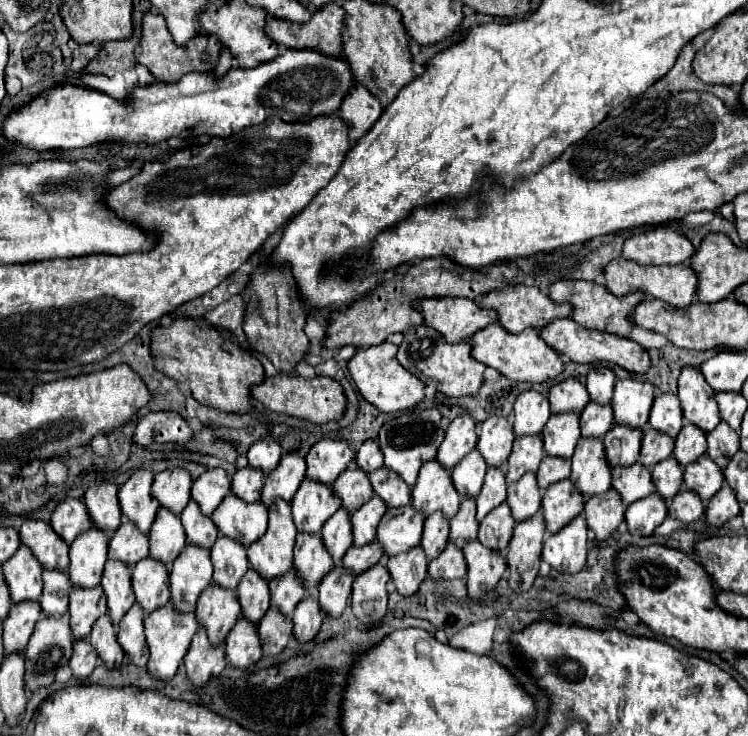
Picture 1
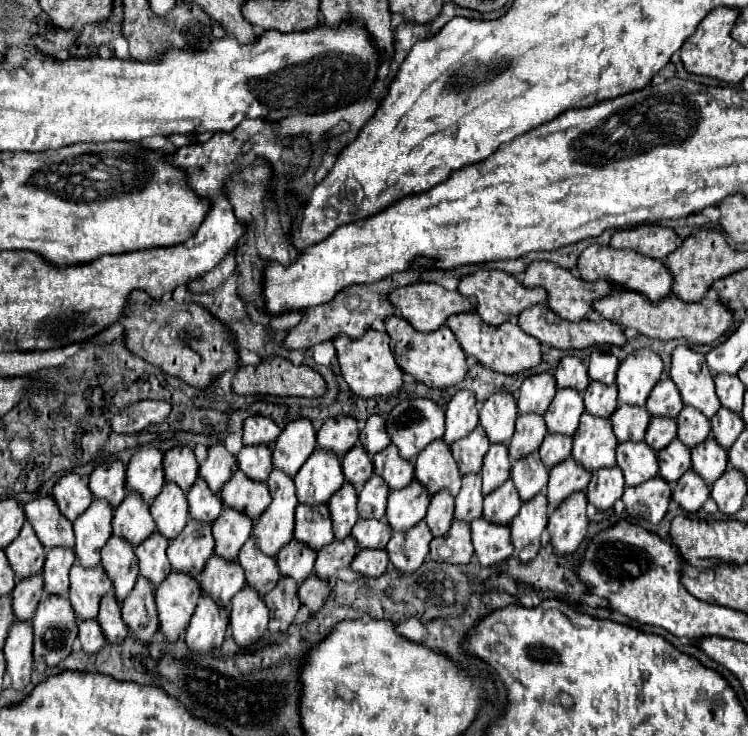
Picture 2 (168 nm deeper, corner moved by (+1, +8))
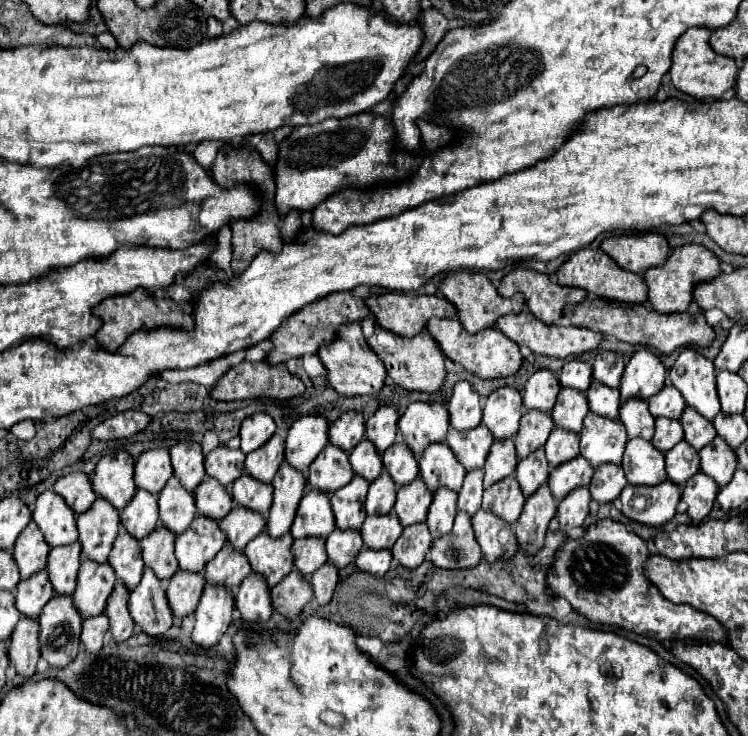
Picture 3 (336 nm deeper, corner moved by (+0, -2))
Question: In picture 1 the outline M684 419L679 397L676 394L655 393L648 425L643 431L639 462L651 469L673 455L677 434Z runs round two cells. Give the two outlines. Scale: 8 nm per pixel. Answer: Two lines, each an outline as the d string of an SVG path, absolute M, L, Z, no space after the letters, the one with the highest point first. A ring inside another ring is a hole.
M656 392L647 426L676 439L683 425L679 397L676 394Z
M647 426L643 431L639 462L647 469L651 469L662 460L674 456L674 446L675 441L669 435Z

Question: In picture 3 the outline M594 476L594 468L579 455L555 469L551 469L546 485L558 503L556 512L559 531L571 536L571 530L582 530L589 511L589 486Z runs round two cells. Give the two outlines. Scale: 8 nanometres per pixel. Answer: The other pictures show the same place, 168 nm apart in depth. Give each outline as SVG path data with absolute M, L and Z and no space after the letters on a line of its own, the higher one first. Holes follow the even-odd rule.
M579 455L573 460L551 469L546 485L550 488L556 503L559 503L573 490L589 487L593 476L593 466Z
M588 487L577 488L561 500L556 512L557 520L559 520L558 530L568 536L571 536L571 530L575 530L575 528L581 531L583 522L590 514L589 502L591 500Z

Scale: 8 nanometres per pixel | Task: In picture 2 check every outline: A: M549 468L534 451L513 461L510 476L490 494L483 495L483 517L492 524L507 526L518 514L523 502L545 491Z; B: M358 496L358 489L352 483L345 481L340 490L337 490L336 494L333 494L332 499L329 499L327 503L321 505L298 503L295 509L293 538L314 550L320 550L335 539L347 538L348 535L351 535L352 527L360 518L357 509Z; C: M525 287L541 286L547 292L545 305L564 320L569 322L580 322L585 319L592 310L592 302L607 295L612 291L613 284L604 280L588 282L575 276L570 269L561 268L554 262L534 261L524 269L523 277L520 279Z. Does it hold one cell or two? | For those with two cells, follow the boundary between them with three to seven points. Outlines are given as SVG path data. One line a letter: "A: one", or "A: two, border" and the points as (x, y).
A: two, border (509, 476), (517, 494), (523, 501)
B: two, border (328, 502), (327, 506), (335, 538)
C: one

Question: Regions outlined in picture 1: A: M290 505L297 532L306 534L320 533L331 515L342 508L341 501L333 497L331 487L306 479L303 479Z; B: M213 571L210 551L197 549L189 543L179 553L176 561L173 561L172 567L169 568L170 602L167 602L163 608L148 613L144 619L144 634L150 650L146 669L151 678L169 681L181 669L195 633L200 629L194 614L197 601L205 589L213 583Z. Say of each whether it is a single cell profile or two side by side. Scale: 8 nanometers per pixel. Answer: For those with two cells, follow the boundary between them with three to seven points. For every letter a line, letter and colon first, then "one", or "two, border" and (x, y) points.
A: one
B: two, border (170, 602), (173, 610), (179, 615), (189, 612), (193, 613)

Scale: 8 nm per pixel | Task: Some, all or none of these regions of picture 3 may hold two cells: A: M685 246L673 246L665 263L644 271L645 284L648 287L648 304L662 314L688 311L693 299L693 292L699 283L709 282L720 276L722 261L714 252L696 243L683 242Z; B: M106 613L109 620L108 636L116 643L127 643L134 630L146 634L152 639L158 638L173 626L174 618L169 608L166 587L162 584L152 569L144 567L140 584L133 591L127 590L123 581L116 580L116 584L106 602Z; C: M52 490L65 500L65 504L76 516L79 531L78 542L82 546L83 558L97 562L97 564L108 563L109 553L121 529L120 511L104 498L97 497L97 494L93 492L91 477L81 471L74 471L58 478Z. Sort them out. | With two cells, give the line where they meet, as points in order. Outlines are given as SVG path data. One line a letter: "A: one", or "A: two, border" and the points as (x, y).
A: one
B: two, border (130, 591), (127, 608), (135, 629)
C: two, border (98, 497), (85, 511), (76, 517)

